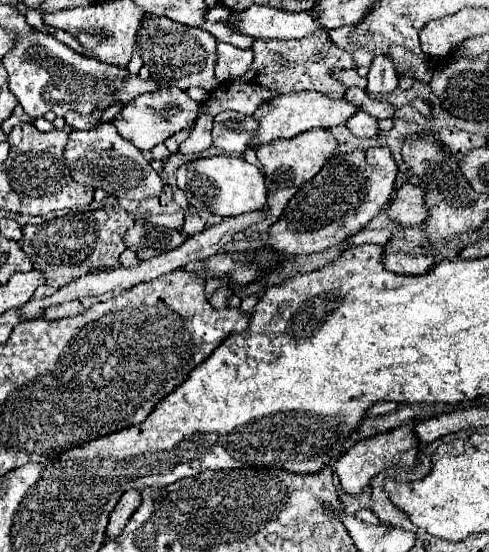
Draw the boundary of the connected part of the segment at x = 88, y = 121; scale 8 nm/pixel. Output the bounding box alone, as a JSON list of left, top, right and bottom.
[64,107,104,129]

